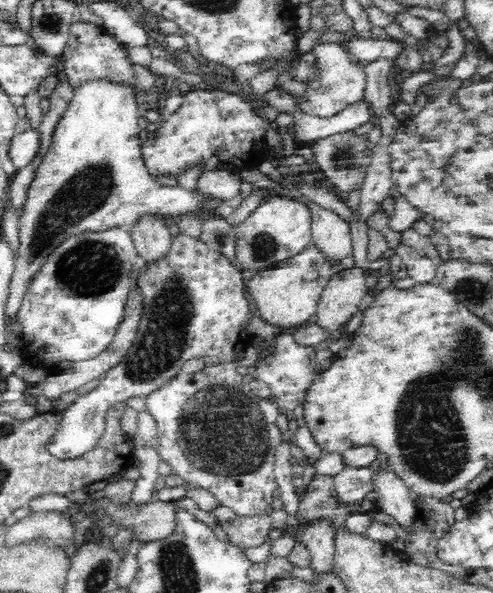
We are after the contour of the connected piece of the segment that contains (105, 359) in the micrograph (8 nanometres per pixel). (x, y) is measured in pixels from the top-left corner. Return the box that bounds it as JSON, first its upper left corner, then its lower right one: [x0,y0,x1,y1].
[26,290,143,401]

